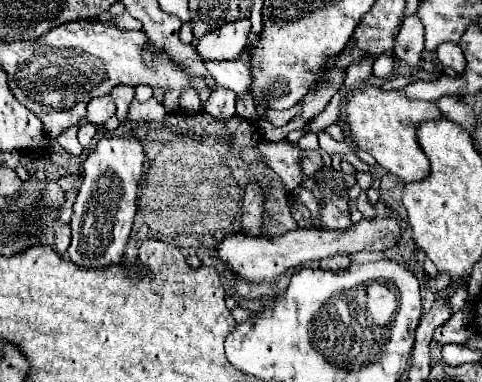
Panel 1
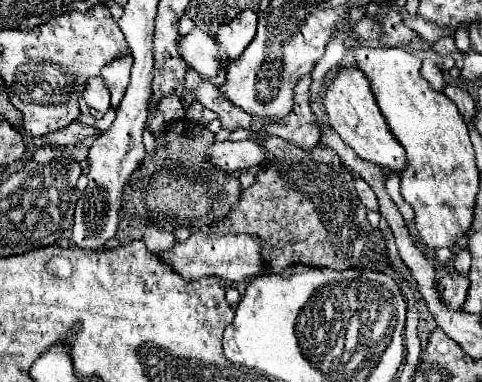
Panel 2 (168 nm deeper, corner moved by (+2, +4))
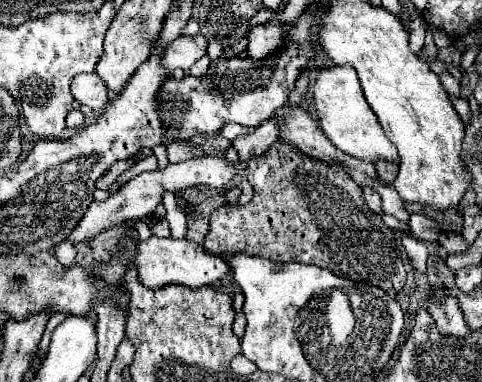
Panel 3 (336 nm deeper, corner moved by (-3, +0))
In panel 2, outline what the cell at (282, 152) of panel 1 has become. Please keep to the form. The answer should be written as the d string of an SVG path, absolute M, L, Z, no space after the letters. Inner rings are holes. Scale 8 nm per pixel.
M240 140L240 142L214 142L208 152L212 164L226 172L248 170L268 162L266 148L258 140Z

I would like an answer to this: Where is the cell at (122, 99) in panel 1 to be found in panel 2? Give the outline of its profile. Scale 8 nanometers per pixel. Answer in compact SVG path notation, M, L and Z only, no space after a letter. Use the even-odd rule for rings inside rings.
M130 52L122 60L114 60L106 68L102 68L102 78L108 82L108 88L110 88L112 108L118 108L124 98L124 92L130 84L130 68L132 68Z

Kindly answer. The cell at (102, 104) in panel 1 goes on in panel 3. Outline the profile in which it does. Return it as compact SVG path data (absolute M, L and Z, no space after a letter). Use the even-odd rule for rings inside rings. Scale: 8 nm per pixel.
M77 74L71 82L71 94L79 104L91 110L103 110L107 104L107 88L95 74Z

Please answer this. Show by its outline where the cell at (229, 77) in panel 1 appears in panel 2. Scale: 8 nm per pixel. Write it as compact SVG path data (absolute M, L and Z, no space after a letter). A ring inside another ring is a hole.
M194 28L190 34L180 38L178 52L180 52L182 60L188 66L192 66L198 74L202 74L204 78L216 78L220 72L226 74L228 62L224 64L220 60L214 38L198 28Z

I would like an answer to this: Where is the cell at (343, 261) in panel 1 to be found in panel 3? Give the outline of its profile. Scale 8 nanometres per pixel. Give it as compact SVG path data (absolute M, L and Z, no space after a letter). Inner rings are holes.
M277 142L271 144L271 150L259 156L259 160L251 160L247 164L247 180L255 188L253 200L243 206L237 204L233 210L231 204L225 204L211 214L211 228L205 238L207 250L225 256L245 252L249 256L261 256L281 264L315 264L353 282L369 282L385 292L399 292L403 288L407 278L403 266L403 246L395 232L383 224L381 216L367 208L361 186L355 184L343 166L313 160L299 152L293 144Z

